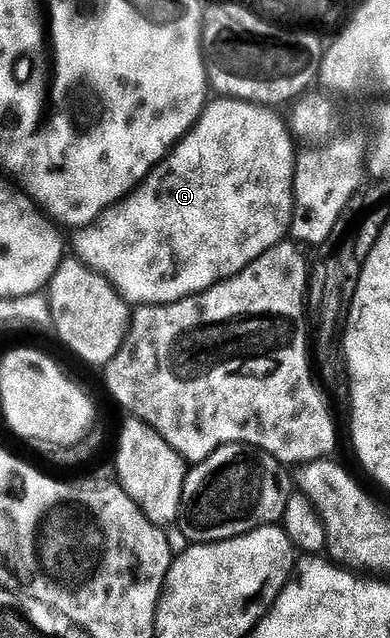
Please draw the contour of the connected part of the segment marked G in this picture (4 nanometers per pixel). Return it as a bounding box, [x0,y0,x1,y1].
[73,96,296,306]

